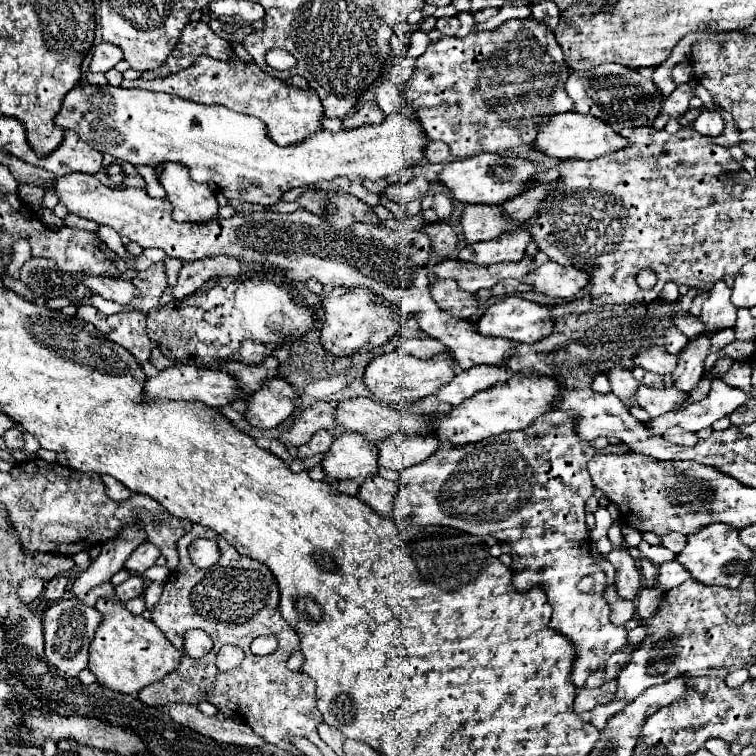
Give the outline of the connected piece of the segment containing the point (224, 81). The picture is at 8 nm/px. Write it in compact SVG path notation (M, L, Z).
M201 55L195 65L189 69L177 71L175 75L169 75L165 79L153 79L153 81L123 81L123 87L135 87L135 89L149 89L149 91L163 91L171 93L183 99L191 99L195 103L205 105L223 105L231 111L253 115L261 119L269 127L269 137L277 145L291 145L291 143L303 143L309 135L315 135L323 129L323 105L313 89L295 89L279 79L267 75L257 67L257 63L225 63L211 59L207 55Z

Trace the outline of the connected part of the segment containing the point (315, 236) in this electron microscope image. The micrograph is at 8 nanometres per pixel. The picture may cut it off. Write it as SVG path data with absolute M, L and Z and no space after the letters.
M85 173L57 177L51 185L41 189L43 193L55 193L69 213L107 225L119 235L127 235L143 249L157 247L169 257L181 261L231 255L245 263L281 269L291 281L317 279L329 287L367 287L385 301L393 303L403 315L419 315L419 329L429 337L439 339L453 353L461 369L471 369L475 365L503 367L515 347L515 343L507 339L477 335L473 323L439 311L431 295L427 295L429 279L425 267L429 265L431 241L425 233L395 231L369 223L353 223L349 231L339 231L305 209L295 213L235 213L231 219L223 219L223 223L177 223L171 217L173 207L167 199L153 199L143 189L133 187L111 189L95 175Z

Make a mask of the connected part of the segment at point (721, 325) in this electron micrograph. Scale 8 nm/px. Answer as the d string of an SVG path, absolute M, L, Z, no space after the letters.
M717 281L709 291L709 299L703 303L701 321L705 323L705 335L735 325L737 307L733 307L731 289L723 281Z

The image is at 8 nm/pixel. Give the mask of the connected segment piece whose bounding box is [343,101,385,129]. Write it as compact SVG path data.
M369 101L355 115L349 115L349 117L343 119L343 129L355 129L355 127L363 127L363 125L377 125L377 123L383 123L383 119L385 119L385 115L377 107L377 103Z

